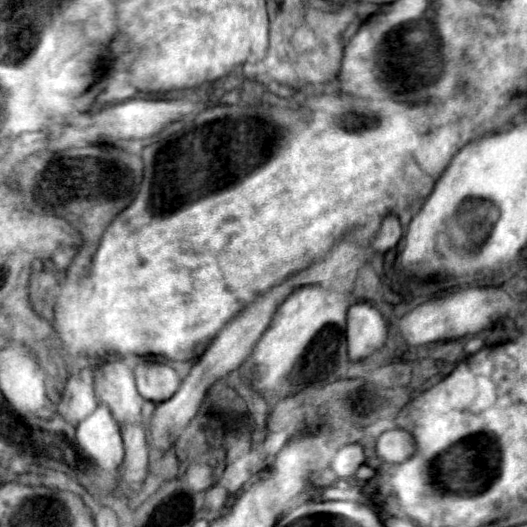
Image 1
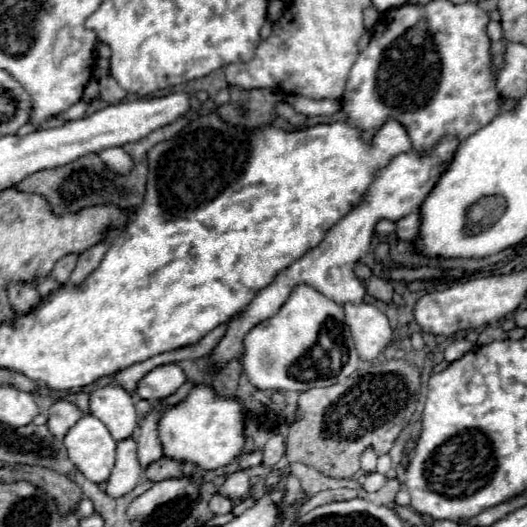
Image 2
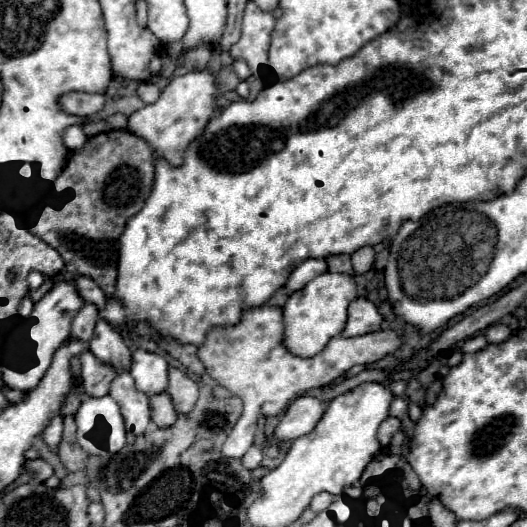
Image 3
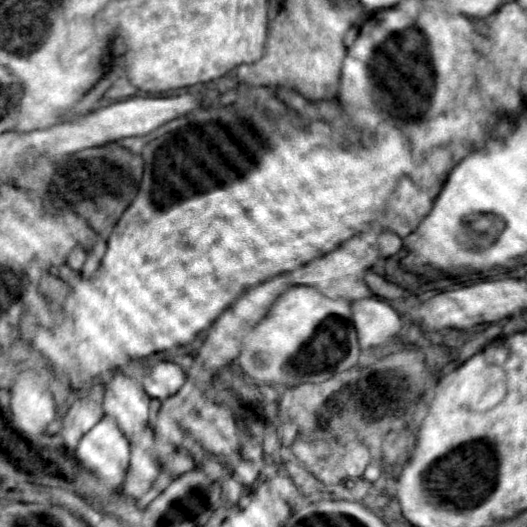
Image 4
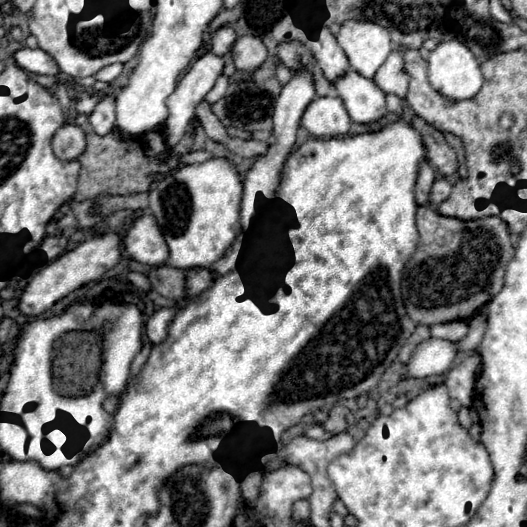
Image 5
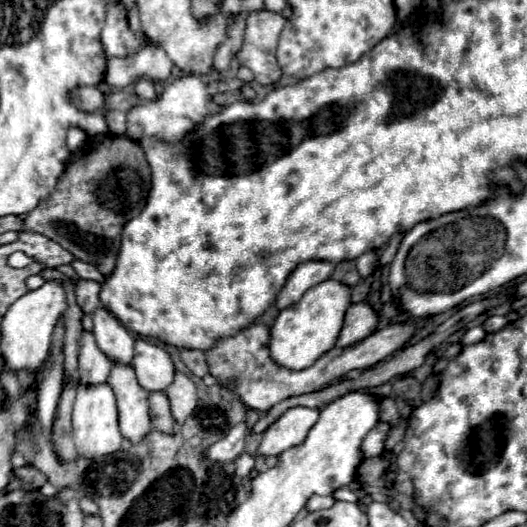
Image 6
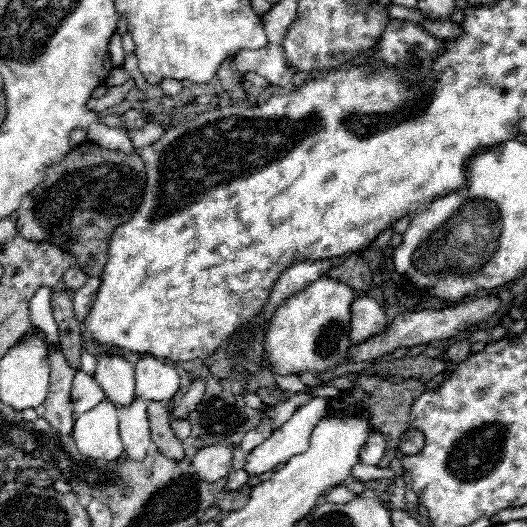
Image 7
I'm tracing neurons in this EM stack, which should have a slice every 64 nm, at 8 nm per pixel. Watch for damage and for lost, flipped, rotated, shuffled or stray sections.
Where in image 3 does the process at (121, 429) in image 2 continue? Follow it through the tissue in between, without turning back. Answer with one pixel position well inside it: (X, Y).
(108, 345)

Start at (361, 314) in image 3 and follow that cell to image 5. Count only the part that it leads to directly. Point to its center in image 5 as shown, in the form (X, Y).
(143, 242)

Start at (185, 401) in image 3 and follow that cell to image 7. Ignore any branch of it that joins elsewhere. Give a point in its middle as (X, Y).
(182, 428)

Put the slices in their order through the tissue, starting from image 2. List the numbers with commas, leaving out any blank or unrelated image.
2, 4, 1, 5, 7, 6, 3

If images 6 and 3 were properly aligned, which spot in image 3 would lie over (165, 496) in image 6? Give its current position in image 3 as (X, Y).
(168, 497)

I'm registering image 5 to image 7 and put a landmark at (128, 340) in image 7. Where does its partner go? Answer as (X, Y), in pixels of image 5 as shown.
(367, 147)

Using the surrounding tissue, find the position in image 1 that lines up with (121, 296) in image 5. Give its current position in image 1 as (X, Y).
(406, 281)

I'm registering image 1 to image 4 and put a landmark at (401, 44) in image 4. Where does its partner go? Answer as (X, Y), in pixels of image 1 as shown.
(405, 37)

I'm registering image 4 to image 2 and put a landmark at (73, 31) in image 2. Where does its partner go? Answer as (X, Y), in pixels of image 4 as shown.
(81, 27)

